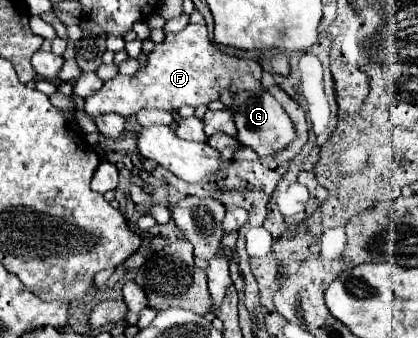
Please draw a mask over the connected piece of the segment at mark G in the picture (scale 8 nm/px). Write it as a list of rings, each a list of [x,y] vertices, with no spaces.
[[[266,90],[264,92],[236,94],[234,104],[230,106],[230,110],[234,114],[234,122],[236,122],[236,128],[238,128],[240,144],[252,148],[258,156],[276,154],[276,152],[284,150],[296,138],[296,128],[294,128],[290,116],[274,100],[274,96],[270,96]]]

